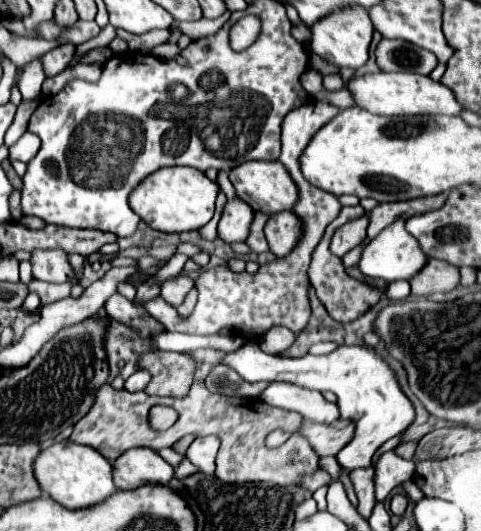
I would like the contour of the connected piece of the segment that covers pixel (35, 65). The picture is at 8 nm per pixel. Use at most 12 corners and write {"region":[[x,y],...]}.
{"region":[[41,60],[28,64],[17,84],[25,100],[41,92]]}

